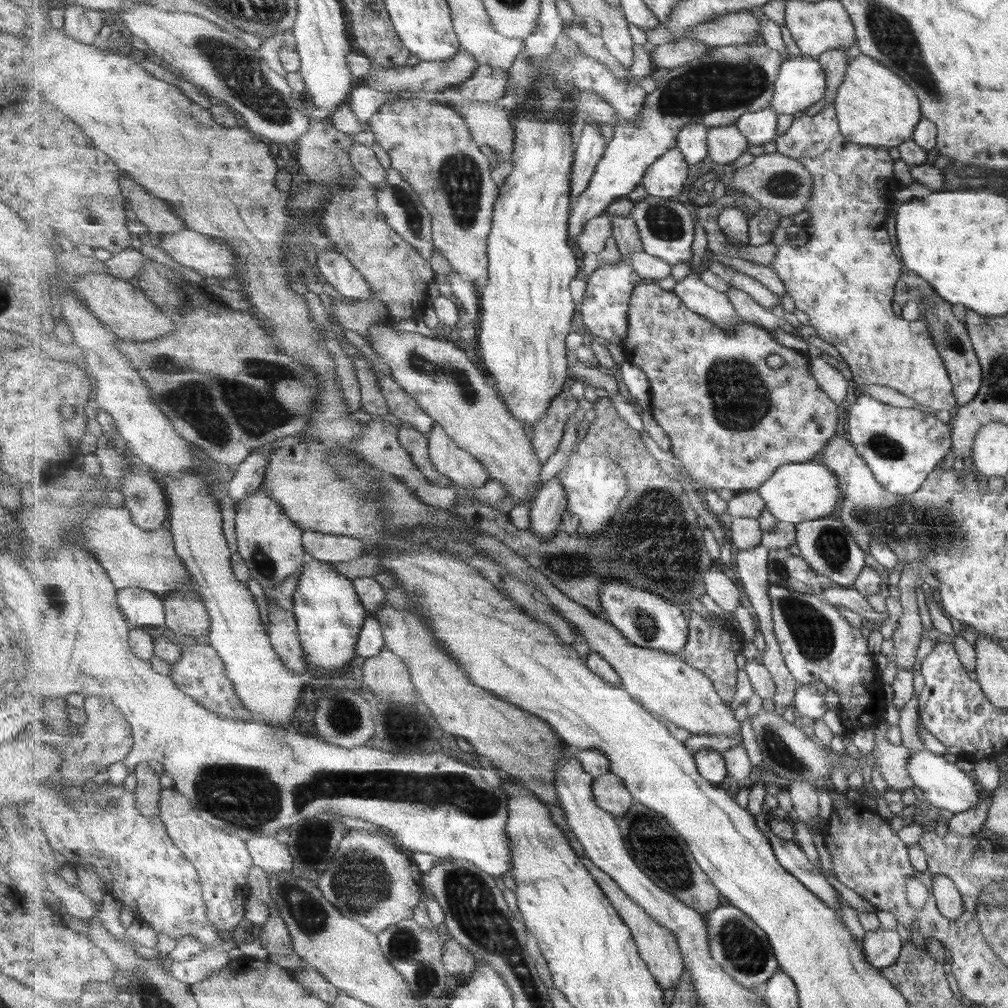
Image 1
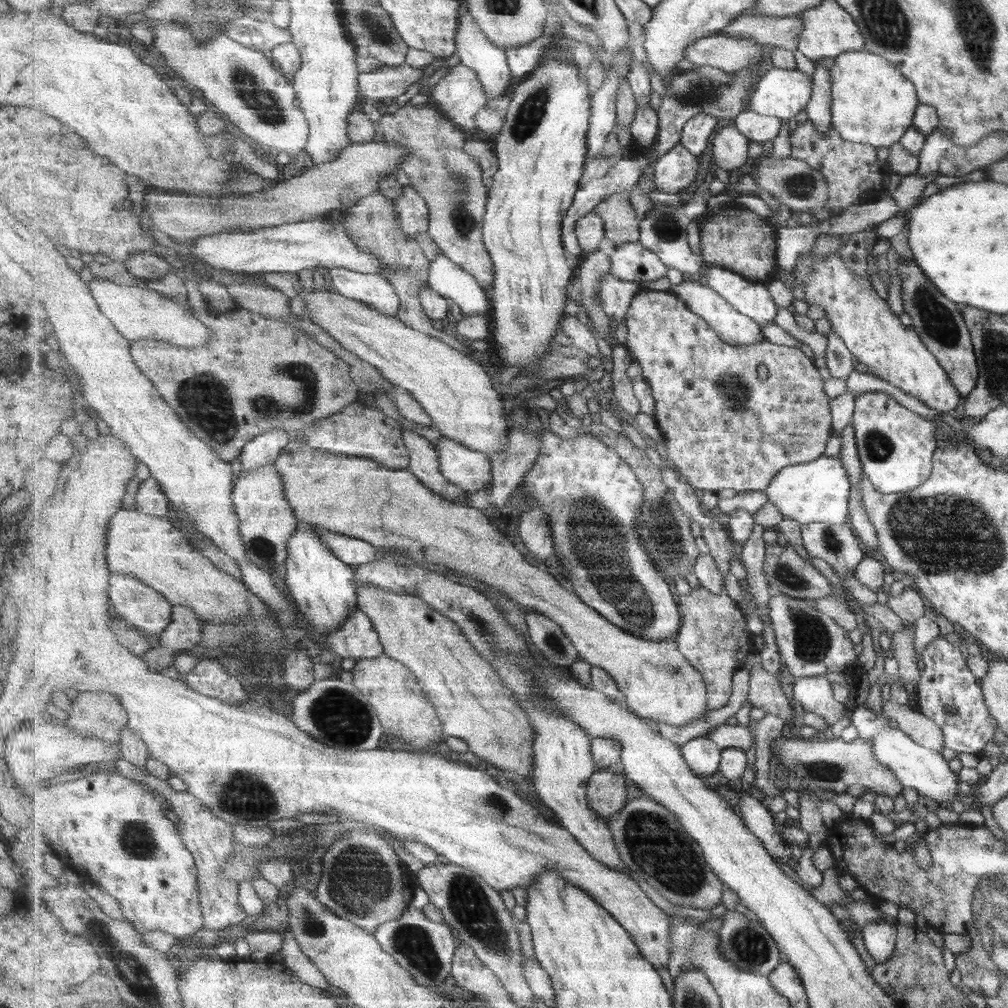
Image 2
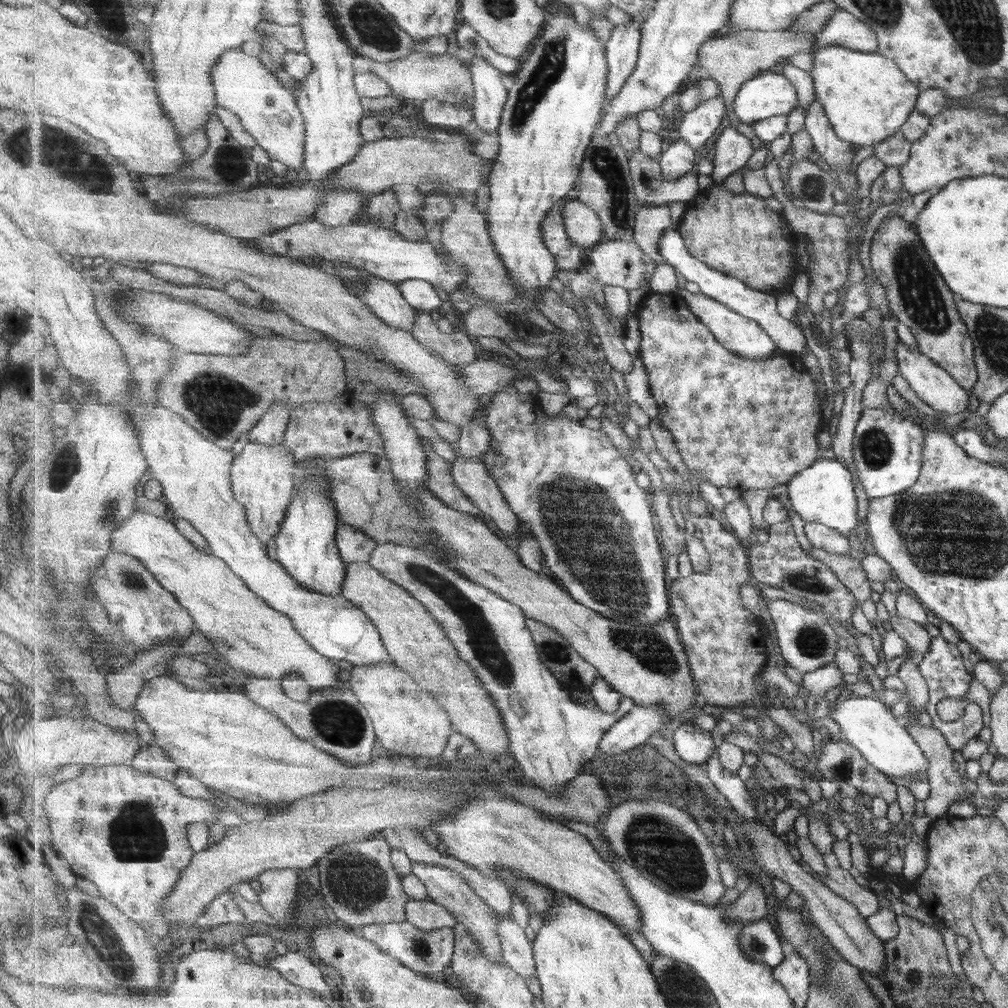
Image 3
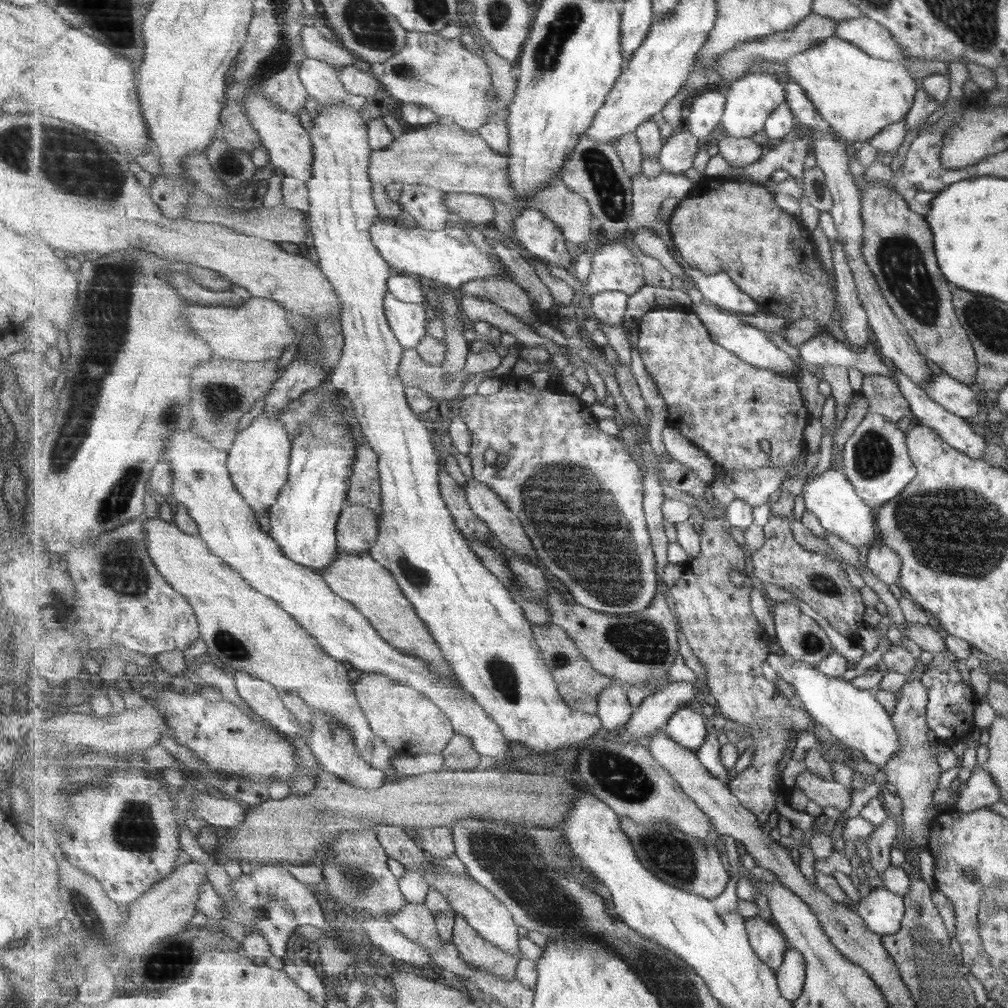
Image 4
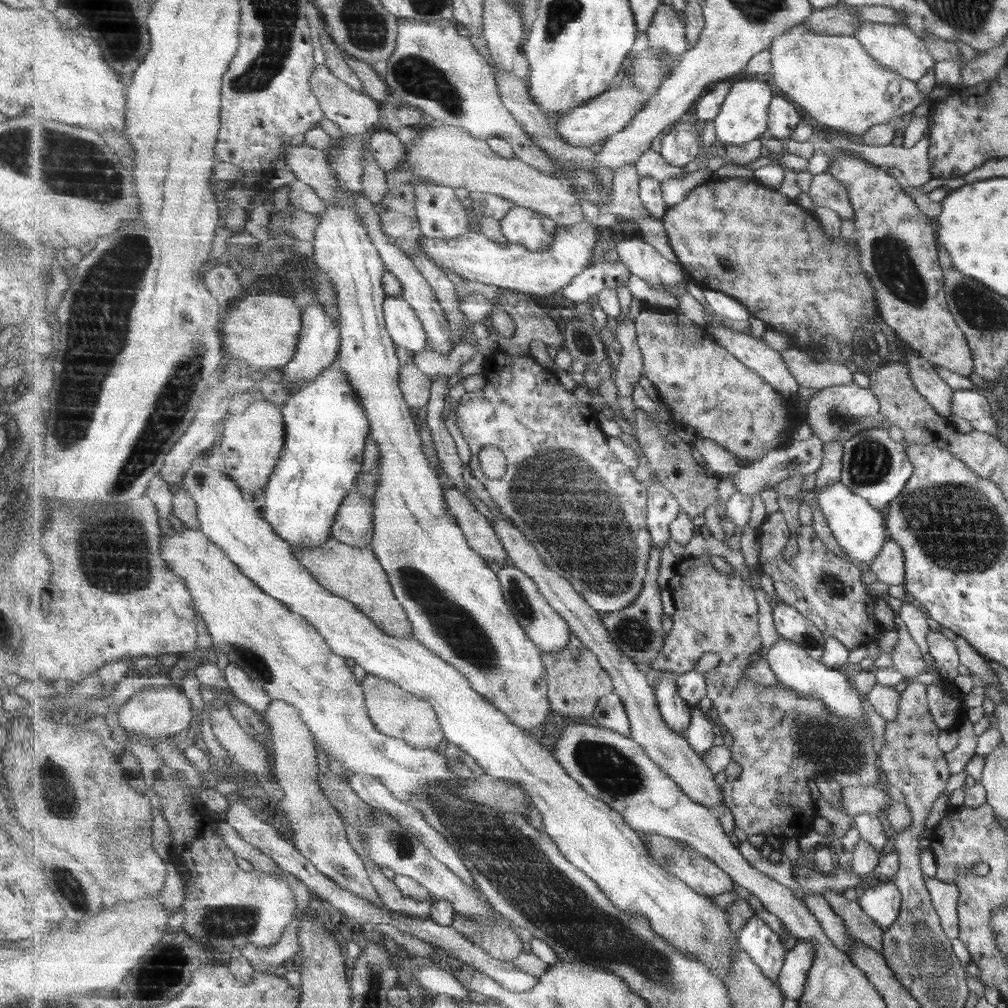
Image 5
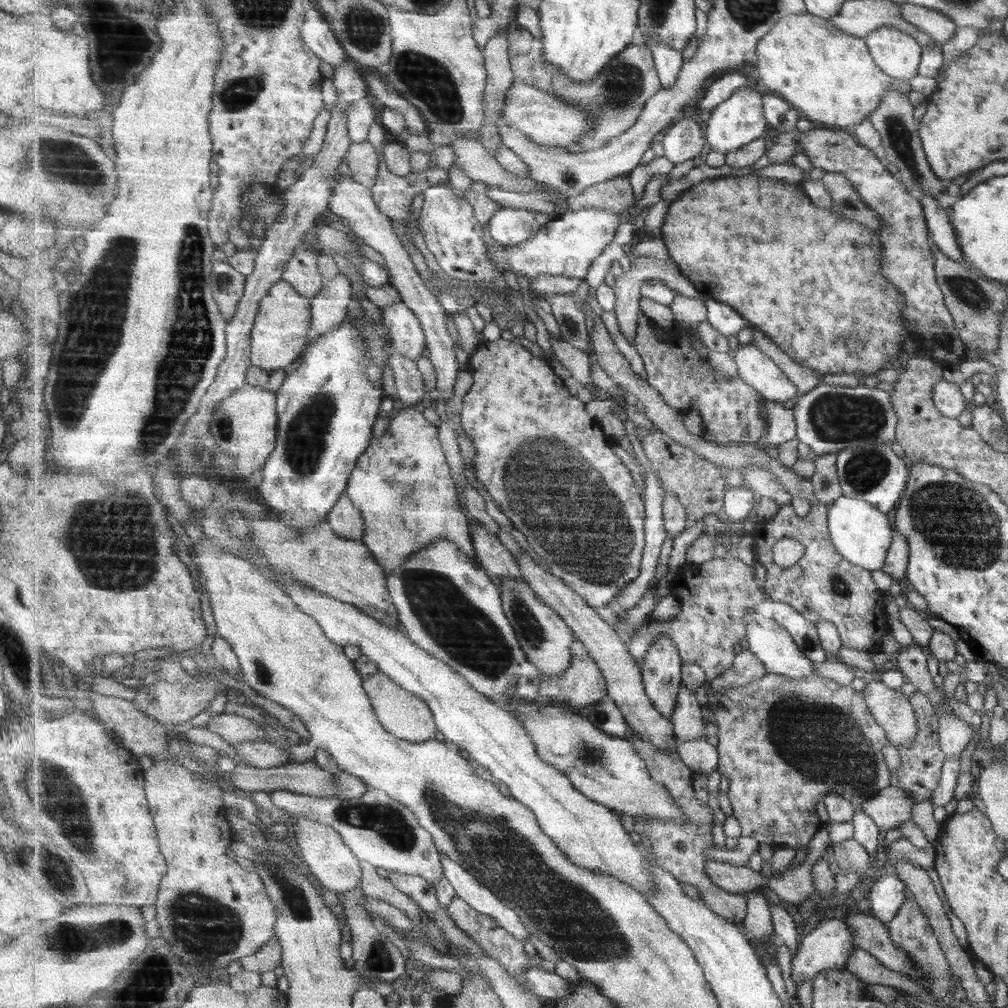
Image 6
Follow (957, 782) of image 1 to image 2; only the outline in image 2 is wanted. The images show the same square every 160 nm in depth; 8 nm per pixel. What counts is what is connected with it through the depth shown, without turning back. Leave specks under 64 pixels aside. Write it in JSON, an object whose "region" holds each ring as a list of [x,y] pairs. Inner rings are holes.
{"region":[[[864,704],[850,711],[849,722],[857,730],[858,740],[863,739],[872,744],[874,757],[889,769],[902,788],[913,788],[918,796],[942,802],[941,804],[948,803],[955,798],[957,776],[947,767],[947,761],[938,752],[913,742],[897,727],[891,728],[889,720],[883,715],[876,716]]]}

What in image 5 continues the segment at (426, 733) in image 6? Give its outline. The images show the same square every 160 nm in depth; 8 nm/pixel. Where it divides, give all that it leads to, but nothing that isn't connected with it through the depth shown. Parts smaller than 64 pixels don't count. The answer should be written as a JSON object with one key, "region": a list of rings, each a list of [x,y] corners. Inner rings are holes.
{"region":[[[367,673],[362,681],[366,704],[369,708],[369,717],[381,732],[387,736],[395,736],[408,741],[413,748],[432,748],[436,750],[439,746],[446,744],[442,725],[434,711],[433,706],[418,698],[411,691],[404,690],[393,682],[384,680],[379,676]]]}

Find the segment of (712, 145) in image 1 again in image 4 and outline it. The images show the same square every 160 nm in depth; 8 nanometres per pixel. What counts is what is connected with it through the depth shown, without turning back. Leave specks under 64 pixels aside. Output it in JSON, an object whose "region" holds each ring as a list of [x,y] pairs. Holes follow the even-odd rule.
{"region":[[[727,135],[717,142],[719,153],[733,168],[745,168],[762,159],[766,153],[764,146],[753,138],[735,138]]]}

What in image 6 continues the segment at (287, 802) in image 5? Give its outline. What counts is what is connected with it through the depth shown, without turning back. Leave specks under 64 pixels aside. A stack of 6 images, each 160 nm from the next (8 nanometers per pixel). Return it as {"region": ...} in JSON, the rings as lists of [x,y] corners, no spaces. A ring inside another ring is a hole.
{"region":[[[305,815],[296,816],[296,825],[293,826],[296,842],[302,854],[303,866],[308,868],[326,890],[341,894],[360,886],[363,876],[360,860],[335,827],[314,821]]]}

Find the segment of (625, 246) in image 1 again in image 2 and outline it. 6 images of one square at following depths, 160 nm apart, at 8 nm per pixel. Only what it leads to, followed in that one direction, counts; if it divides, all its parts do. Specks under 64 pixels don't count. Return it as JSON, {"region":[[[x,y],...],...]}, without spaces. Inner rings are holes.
{"region":[[[615,193],[595,209],[605,226],[605,236],[615,246],[640,243],[640,220],[629,199],[631,193]]]}

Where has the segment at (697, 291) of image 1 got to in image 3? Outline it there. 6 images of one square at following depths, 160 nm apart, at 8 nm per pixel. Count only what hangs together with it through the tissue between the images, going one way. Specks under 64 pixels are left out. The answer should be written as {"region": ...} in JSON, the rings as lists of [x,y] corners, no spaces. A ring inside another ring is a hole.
{"region":[[[681,289],[678,294],[687,302],[689,309],[710,328],[716,339],[731,352],[748,359],[759,360],[766,356],[771,356],[775,351],[779,351],[776,341],[768,335],[768,332],[765,332],[764,328],[761,328],[761,325],[756,320],[751,320],[741,313],[733,312],[725,304],[721,304],[721,302],[709,298],[709,296],[705,296],[701,292],[693,294],[689,290]]]}

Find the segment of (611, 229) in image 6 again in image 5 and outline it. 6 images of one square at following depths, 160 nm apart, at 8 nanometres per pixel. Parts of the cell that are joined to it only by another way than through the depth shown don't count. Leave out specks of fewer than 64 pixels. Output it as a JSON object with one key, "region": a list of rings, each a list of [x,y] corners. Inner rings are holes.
{"region":[[[587,221],[573,227],[558,226],[555,241],[539,252],[509,242],[507,245],[499,245],[481,232],[474,231],[463,234],[459,240],[443,240],[443,242],[431,240],[423,235],[421,245],[422,250],[426,250],[426,255],[440,267],[446,268],[453,277],[477,280],[483,284],[494,284],[533,297],[547,298],[553,297],[556,292],[559,293],[569,286],[576,276],[593,264],[591,262],[595,256],[595,246],[601,236],[601,229]]]}

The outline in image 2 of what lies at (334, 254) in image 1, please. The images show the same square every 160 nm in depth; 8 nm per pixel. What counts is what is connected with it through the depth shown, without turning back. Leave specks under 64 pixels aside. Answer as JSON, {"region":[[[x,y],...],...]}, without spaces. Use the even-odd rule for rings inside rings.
{"region":[[[348,268],[329,270],[331,287],[349,299],[371,305],[381,313],[396,316],[401,299],[396,288],[382,274],[355,272]]]}

